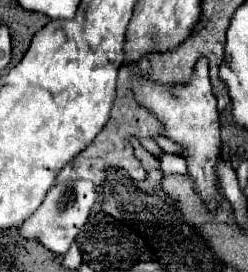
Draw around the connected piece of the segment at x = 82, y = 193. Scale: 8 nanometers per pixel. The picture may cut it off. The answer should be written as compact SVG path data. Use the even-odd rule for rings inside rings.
M78 179L78 181L66 181L60 185L54 185L44 203L34 211L34 215L20 227L20 235L26 239L36 239L40 241L46 249L50 249L56 255L64 255L70 247L70 243L76 239L78 231L88 219L88 211L96 199L96 189L90 181Z

